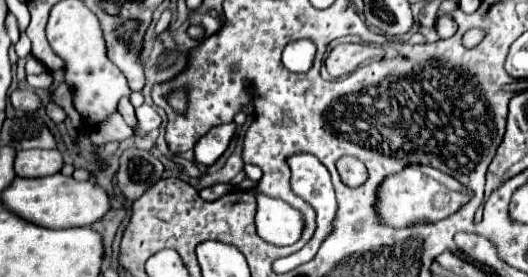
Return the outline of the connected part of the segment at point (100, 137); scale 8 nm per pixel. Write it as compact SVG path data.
M114 113L110 115L110 119L106 123L102 123L102 127L94 133L90 133L90 139L96 143L96 145L104 145L108 141L124 141L128 137L132 137L134 131L132 127L128 127L122 119L120 113Z

